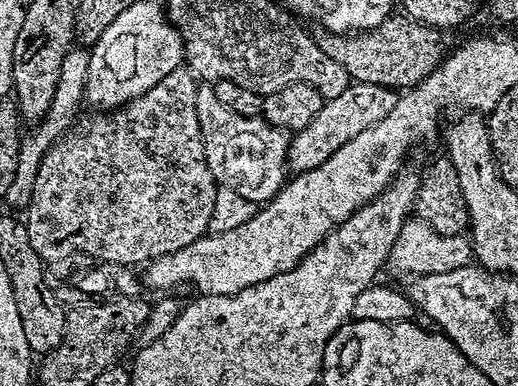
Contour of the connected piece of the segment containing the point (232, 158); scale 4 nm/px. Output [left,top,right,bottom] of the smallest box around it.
[207,115,288,200]

